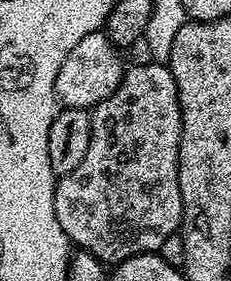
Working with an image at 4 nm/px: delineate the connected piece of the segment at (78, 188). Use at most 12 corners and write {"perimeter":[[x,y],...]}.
{"perimeter":[[131,65],[90,108],[57,225],[105,265],[183,221],[170,66]]}

